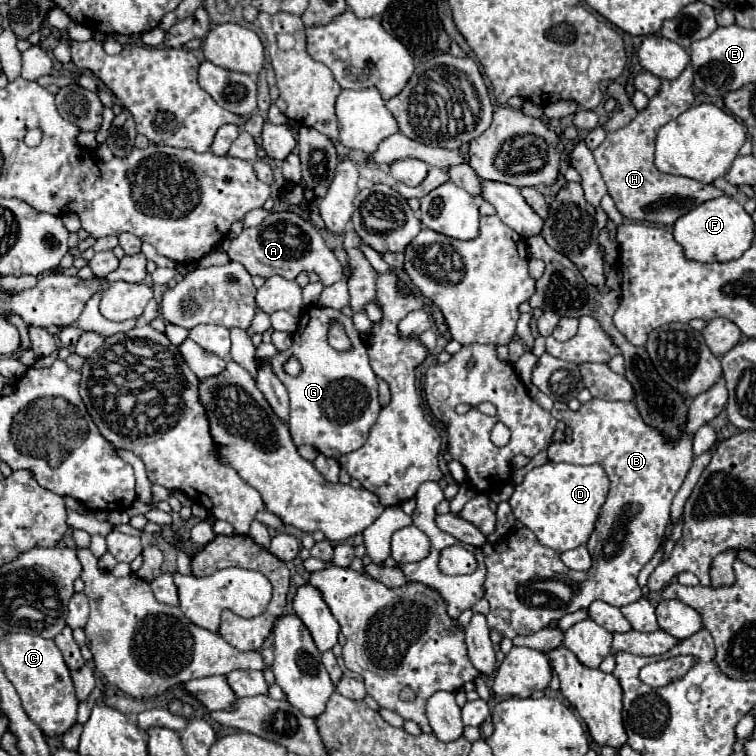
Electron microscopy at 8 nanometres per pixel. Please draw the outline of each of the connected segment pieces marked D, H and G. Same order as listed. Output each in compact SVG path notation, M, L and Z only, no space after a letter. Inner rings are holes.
M547 462L527 472L525 480L515 488L509 504L515 518L535 532L537 540L557 552L573 550L587 544L599 510L609 492L609 478L599 464L577 466L577 464L555 464Z
M687 66L677 80L663 80L661 92L649 100L649 104L623 128L615 132L607 132L607 138L593 150L595 162L603 174L603 180L609 188L609 196L613 198L617 210L635 222L655 222L673 226L677 218L687 214L691 208L721 196L723 192L717 190L713 184L703 184L691 178L661 174L653 164L653 150L655 150L655 136L661 126L665 126L671 118L677 118L693 104L693 70ZM661 202L663 206L651 206Z
M309 306L299 320L297 332L293 334L293 346L279 352L271 364L289 392L289 428L295 446L309 444L329 458L339 458L365 444L371 426L377 422L381 406L377 400L377 376L369 364L367 346L349 316L343 316L333 308ZM331 318L337 318L345 328L351 340L349 350L339 352L329 346L327 334ZM291 356L295 356L301 364L301 374L297 376L289 376L283 370Z

